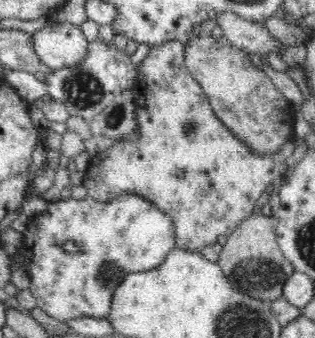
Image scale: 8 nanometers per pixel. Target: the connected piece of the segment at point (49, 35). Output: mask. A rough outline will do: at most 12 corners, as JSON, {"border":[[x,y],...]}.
{"border":[[53,21],[34,32],[39,61],[54,70],[80,62],[81,26]]}

